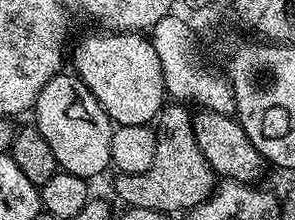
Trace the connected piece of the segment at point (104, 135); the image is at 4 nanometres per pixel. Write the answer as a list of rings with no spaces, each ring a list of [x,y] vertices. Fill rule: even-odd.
[[[59,74],[50,79],[40,90],[38,101],[33,106],[36,127],[44,134],[52,154],[56,154],[59,169],[68,174],[93,178],[105,168],[111,167],[110,147],[114,128],[110,115],[96,102],[92,90],[76,74]]]

